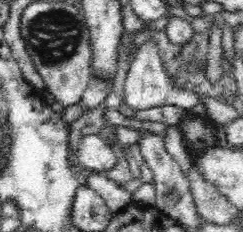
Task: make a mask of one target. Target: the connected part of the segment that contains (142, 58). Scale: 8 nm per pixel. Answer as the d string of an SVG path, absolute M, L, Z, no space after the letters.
M142 31L143 37L139 42L139 49L136 58L130 65L124 83L124 101L131 111L145 111L151 107L173 104L189 109L197 105L198 94L193 89L179 90L170 81L167 71L163 67L162 59L158 56L157 48L153 40L149 39L148 32Z

